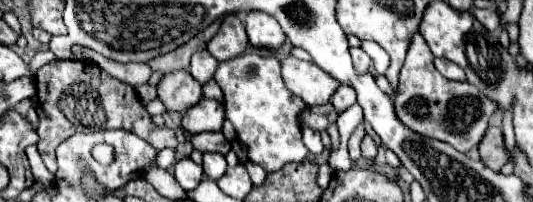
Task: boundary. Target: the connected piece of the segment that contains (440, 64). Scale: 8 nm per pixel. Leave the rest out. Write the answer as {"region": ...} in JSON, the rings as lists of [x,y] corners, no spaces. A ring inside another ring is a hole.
{"region":[[[436,59],[434,65],[436,65],[436,69],[438,69],[446,79],[452,79],[452,81],[466,81],[464,71],[462,71],[456,63],[452,63],[452,61],[448,61],[448,59]]]}

